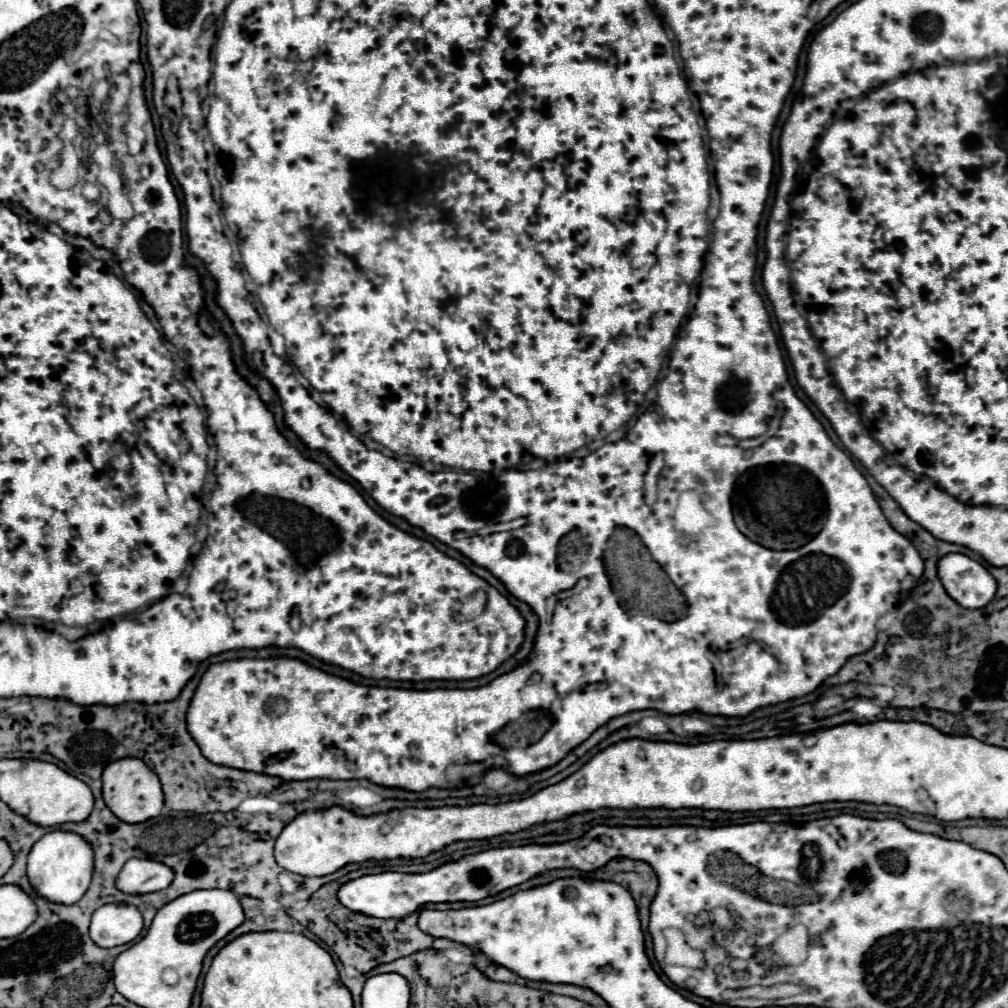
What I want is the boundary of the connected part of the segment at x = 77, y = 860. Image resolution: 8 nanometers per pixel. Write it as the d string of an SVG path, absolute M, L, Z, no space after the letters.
M54 830L42 836L28 854L26 874L36 894L56 902L56 904L76 904L90 886L90 878L94 872L94 852L90 852L90 844L72 832Z

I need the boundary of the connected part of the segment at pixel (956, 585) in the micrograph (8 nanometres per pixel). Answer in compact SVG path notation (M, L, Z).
M961 553L944 556L938 562L938 576L950 598L964 608L984 608L996 594L990 572Z

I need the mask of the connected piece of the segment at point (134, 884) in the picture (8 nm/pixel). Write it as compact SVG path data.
M132 858L122 866L116 878L116 888L124 894L150 894L164 890L172 880L174 872L170 872L164 864Z

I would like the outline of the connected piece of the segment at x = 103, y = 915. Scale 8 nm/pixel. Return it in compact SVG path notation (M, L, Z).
M106 904L92 914L90 938L100 948L132 942L142 932L142 914L130 904Z

